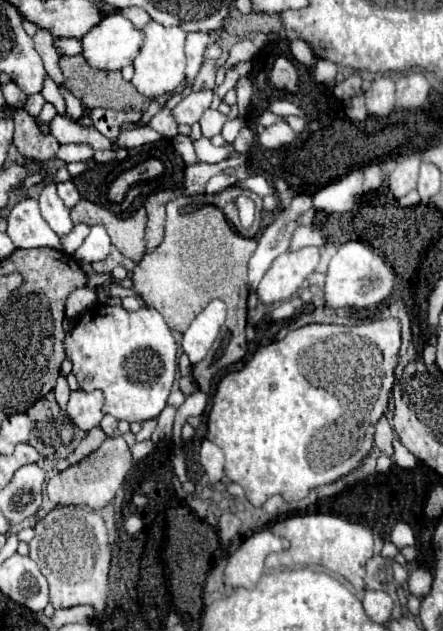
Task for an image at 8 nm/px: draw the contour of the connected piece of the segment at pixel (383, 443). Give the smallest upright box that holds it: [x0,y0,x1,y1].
[374,416,394,456]

